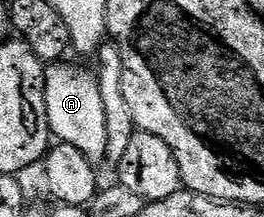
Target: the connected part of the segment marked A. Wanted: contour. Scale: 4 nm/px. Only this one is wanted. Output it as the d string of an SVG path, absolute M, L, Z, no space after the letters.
M66 63L45 67L45 112L51 135L61 143L75 146L91 163L98 164L105 159L107 152L107 114L101 101L97 75Z

